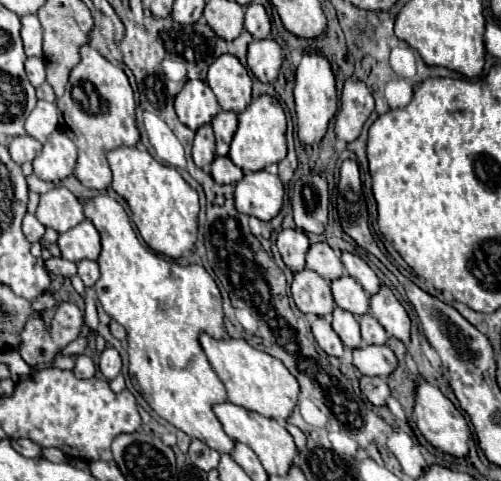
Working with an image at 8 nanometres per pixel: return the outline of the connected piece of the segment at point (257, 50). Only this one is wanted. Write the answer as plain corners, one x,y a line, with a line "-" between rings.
254,40
248,48
248,68
252,74
266,84
274,84
282,66
282,48
272,40

